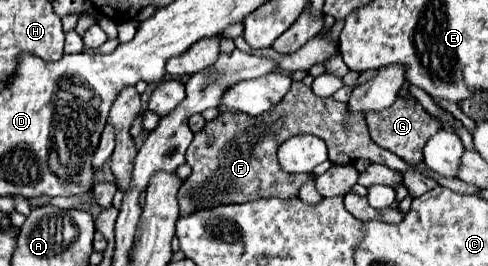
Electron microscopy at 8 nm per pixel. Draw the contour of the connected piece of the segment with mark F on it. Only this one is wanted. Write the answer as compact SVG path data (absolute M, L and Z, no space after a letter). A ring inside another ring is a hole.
M292 82L288 94L262 116L246 116L240 112L220 112L218 118L210 120L202 132L194 134L190 148L186 150L186 162L192 174L182 182L178 190L180 216L200 212L202 208L216 208L234 202L252 202L258 198L294 198L310 178L310 174L291 175L282 172L276 160L276 150L282 142L298 134L320 136L328 146L328 160L334 164L350 164L358 158L384 164L392 170L406 172L408 164L392 152L380 148L368 134L362 112L356 116L348 110L348 104L336 102L334 98L318 98L302 82ZM208 136L216 136L212 146L206 144Z

